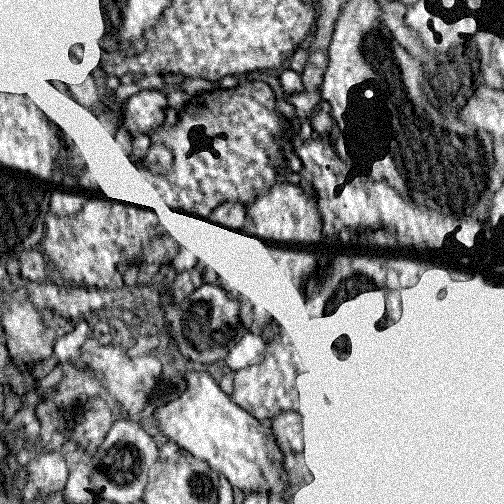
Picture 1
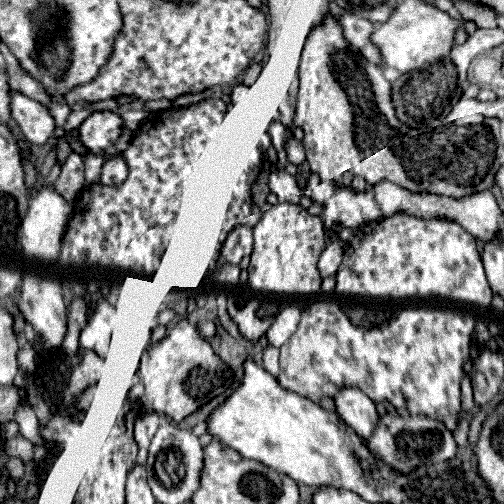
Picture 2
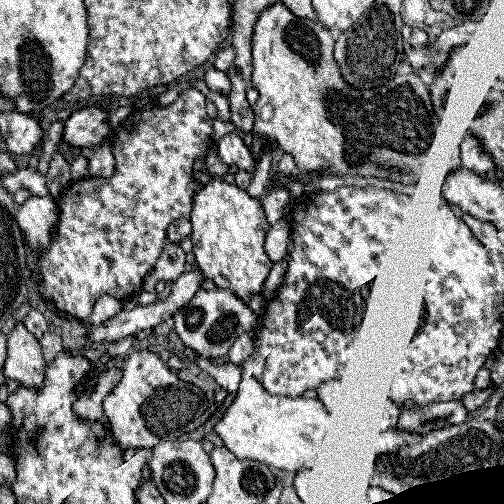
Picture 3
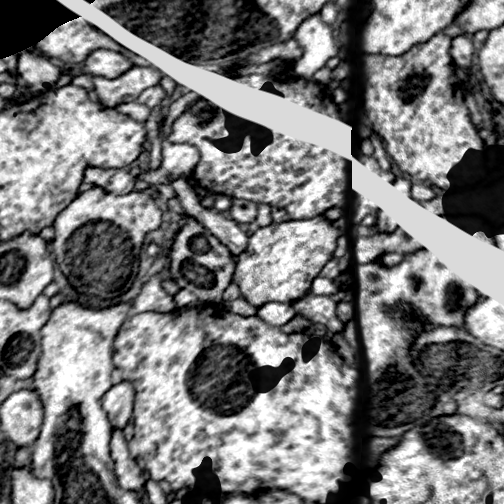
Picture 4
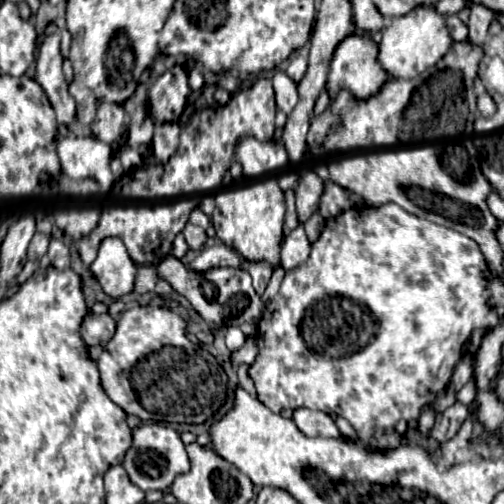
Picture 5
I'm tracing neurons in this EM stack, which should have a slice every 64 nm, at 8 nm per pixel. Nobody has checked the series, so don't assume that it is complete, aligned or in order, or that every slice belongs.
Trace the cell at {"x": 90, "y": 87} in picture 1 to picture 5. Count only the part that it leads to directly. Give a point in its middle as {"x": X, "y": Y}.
{"x": 110, "y": 122}

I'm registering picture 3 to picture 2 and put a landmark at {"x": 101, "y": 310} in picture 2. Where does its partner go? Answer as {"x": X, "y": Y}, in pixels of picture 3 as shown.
{"x": 85, "y": 368}

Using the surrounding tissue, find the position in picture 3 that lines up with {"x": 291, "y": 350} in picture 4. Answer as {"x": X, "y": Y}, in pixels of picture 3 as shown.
{"x": 311, "y": 241}

